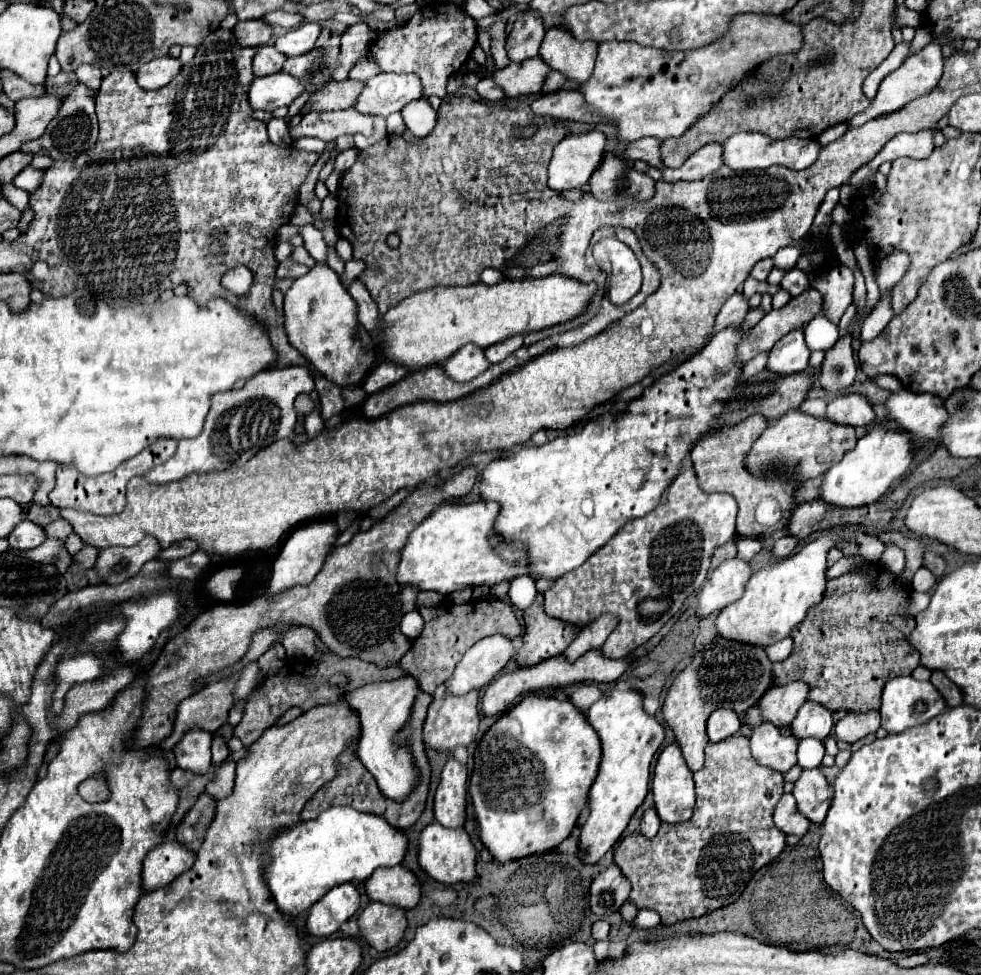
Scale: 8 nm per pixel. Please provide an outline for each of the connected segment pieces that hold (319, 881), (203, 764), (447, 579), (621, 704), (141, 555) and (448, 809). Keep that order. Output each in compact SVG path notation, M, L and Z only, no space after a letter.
M330 807L322 811L312 821L302 821L292 829L280 831L266 849L264 855L264 881L282 913L296 917L302 911L308 911L320 897L324 897L332 887L348 883L348 881L364 881L368 879L378 867L398 865L404 859L408 847L408 837L394 827L388 827L384 819L378 815L360 813L352 807Z
M192 727L172 749L172 753L176 755L176 765L186 771L206 773L212 765L210 743L212 743L212 733L200 727Z
M450 503L442 505L426 517L408 537L398 565L398 583L414 585L422 591L438 591L442 595L464 587L492 587L502 579L528 575L528 555L520 543L504 543L496 535L494 523L500 511L498 503Z
M612 689L608 695L604 693L586 713L590 725L596 729L596 733L600 735L602 741L602 763L600 763L600 773L590 789L590 815L586 819L586 823L582 825L582 833L580 833L580 847L578 847L578 857L584 859L584 863L596 863L600 857L604 857L604 853L620 839L620 835L624 833L624 829L628 827L630 817L634 815L634 811L642 805L646 793L648 793L648 779L650 779L650 763L656 755L656 751L660 749L662 741L664 741L664 727L662 723L658 723L652 715L648 715L642 707L642 695L638 691L618 691Z
M146 537L132 547L108 547L100 551L96 571L104 577L104 583L118 585L134 577L142 569L142 565L150 559L156 559L160 551L162 547L154 537Z
M456 759L442 769L442 779L434 797L436 821L444 827L464 827L466 821L466 779L468 771Z

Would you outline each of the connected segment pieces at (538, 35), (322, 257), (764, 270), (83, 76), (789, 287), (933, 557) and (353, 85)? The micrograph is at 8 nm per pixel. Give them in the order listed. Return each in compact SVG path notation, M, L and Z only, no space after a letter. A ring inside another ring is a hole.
M530 9L530 11L518 13L506 41L508 57L518 63L530 57L538 57L538 49L544 39L544 33L546 29L542 23L542 15L538 11Z
M302 225L300 227L300 235L304 239L304 247L306 251L318 261L318 263L326 263L326 243L322 239L322 233L314 227L314 225Z
M762 259L762 261L758 261L756 265L754 265L754 269L752 269L752 277L754 279L758 279L758 281L766 281L766 277L768 277L768 273L772 271L772 259Z
M82 65L82 67L78 67L76 75L78 75L78 81L84 83L86 87L90 87L90 89L98 89L100 83L102 83L102 73L94 65Z
M792 268L783 277L781 287L788 291L792 297L797 297L810 287L808 275L797 268Z
M926 553L924 555L924 567L928 567L936 577L942 577L944 569L946 569L946 561L936 553Z
M332 81L322 91L316 91L304 107L312 107L312 111L336 111L336 109L350 109L352 107L352 95L354 103L364 89L362 81Z

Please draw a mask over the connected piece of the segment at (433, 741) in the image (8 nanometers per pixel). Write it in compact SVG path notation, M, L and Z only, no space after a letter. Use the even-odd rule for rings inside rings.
M440 685L432 693L432 703L428 707L428 717L424 723L424 743L438 751L452 751L458 745L470 745L478 733L480 723L480 691L470 691L468 695L448 695L446 687Z

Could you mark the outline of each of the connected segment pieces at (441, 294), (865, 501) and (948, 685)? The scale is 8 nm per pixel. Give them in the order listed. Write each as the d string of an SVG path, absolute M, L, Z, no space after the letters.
M566 275L530 277L520 281L504 279L496 285L486 285L482 281L466 287L436 285L410 295L382 317L378 345L388 359L394 359L410 371L434 363L442 365L466 343L486 349L514 335L526 335L568 323L590 307L596 289L596 283L582 283L568 279Z
M874 425L862 439L854 451L844 455L840 463L836 463L828 473L824 473L824 483L820 487L820 499L838 505L838 507L864 507L878 501L894 481L902 479L914 461L914 439L908 431L886 429Z
M932 671L932 679L930 681L934 683L934 687L940 691L940 695L944 697L944 701L948 703L948 709L958 707L958 705L964 703L962 701L962 691L942 671Z

